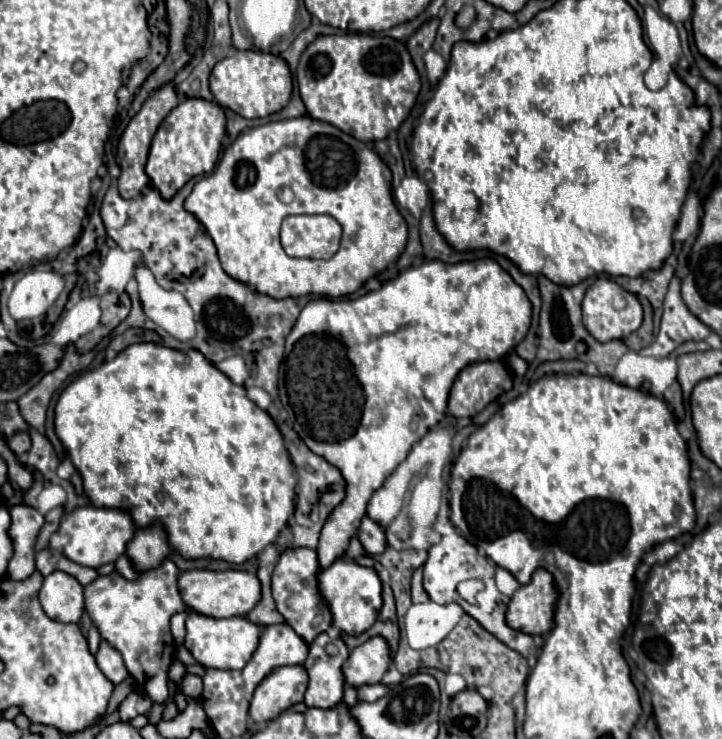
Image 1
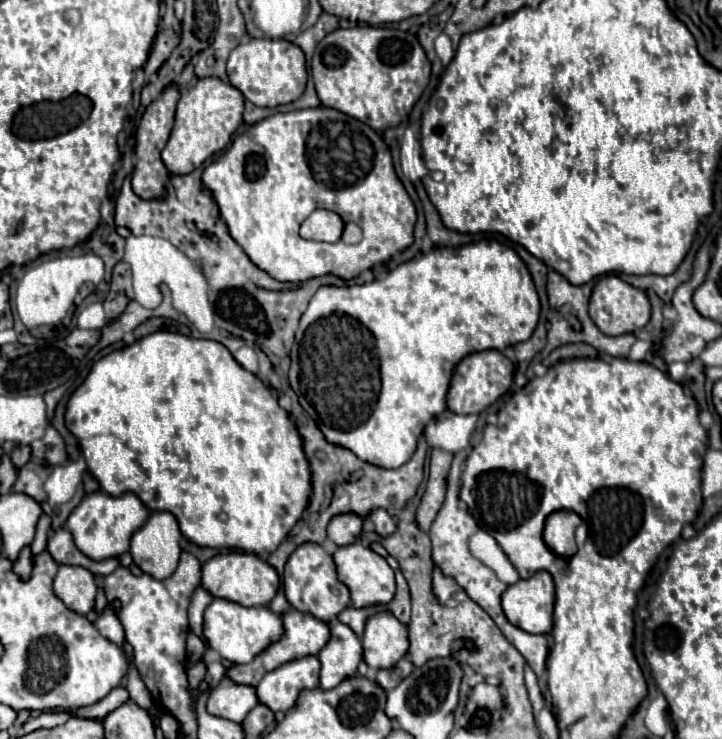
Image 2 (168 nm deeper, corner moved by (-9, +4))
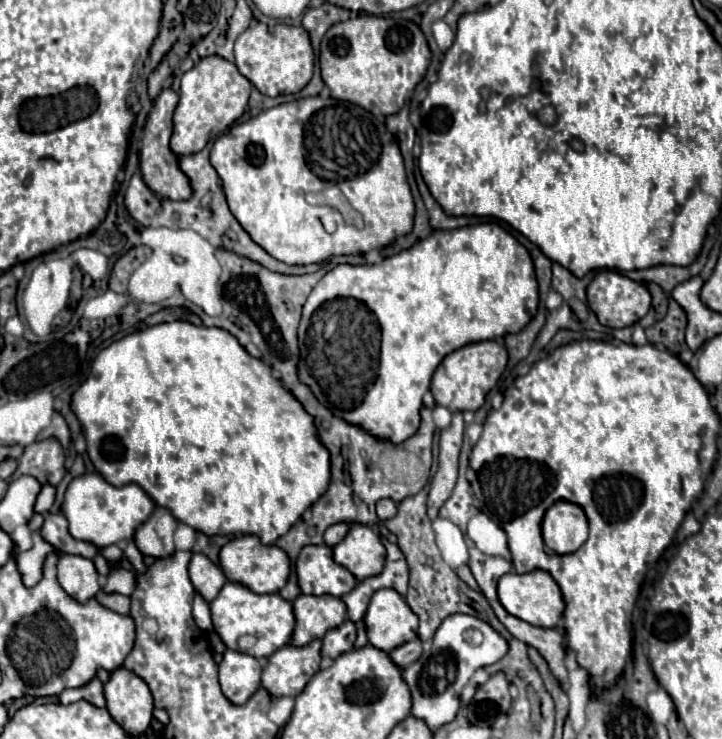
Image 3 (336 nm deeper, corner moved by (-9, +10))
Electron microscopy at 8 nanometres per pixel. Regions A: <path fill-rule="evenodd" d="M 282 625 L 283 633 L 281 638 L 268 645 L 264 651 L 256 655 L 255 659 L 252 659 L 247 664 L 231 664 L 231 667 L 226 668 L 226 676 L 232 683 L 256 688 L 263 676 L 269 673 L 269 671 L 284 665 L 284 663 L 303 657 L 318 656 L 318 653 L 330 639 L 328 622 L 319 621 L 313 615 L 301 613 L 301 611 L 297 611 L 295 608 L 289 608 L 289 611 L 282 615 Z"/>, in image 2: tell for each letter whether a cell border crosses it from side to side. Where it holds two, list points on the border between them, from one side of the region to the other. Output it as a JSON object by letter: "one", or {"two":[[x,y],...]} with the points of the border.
{"A":"one"}

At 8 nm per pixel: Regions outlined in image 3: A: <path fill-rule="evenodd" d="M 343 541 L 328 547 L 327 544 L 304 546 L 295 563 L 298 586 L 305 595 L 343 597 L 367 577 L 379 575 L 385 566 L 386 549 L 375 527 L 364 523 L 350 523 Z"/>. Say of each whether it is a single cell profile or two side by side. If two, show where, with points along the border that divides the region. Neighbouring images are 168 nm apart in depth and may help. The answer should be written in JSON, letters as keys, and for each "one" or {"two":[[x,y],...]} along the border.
{"A":{"two":[[332,548],[333,558],[358,580]]}}

